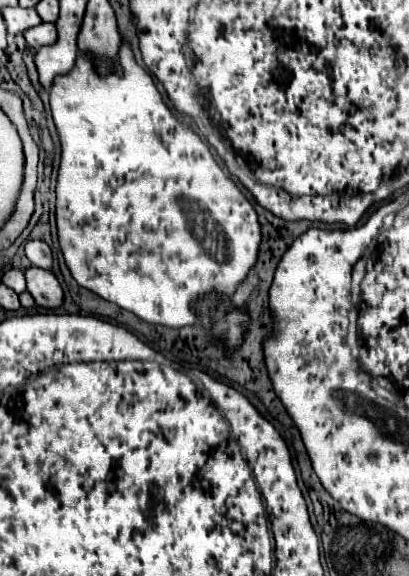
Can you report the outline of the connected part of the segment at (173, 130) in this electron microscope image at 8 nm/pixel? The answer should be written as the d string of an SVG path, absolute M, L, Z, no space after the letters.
M123 42L123 48L119 50L119 54L121 54L119 58L123 60L123 76L95 76L95 72L91 72L91 64L87 64L87 56L79 56L75 68L69 74L57 76L49 90L51 114L53 114L59 140L61 140L61 166L59 166L59 178L57 178L57 232L59 232L61 252L65 256L65 264L69 266L79 286L99 294L101 298L121 306L123 310L129 310L151 324L163 324L169 328L197 324L199 316L193 312L191 302L197 296L203 296L211 290L219 292L223 298L229 300L235 294L237 286L245 280L247 272L257 262L257 252L261 242L257 214L253 206L249 204L249 200L233 184L233 180L223 174L221 166L211 156L209 146L201 142L201 138L191 128L187 128L181 120L177 120L171 114L167 104L161 100L161 94L155 88L153 78L141 66L137 66L127 42Z

